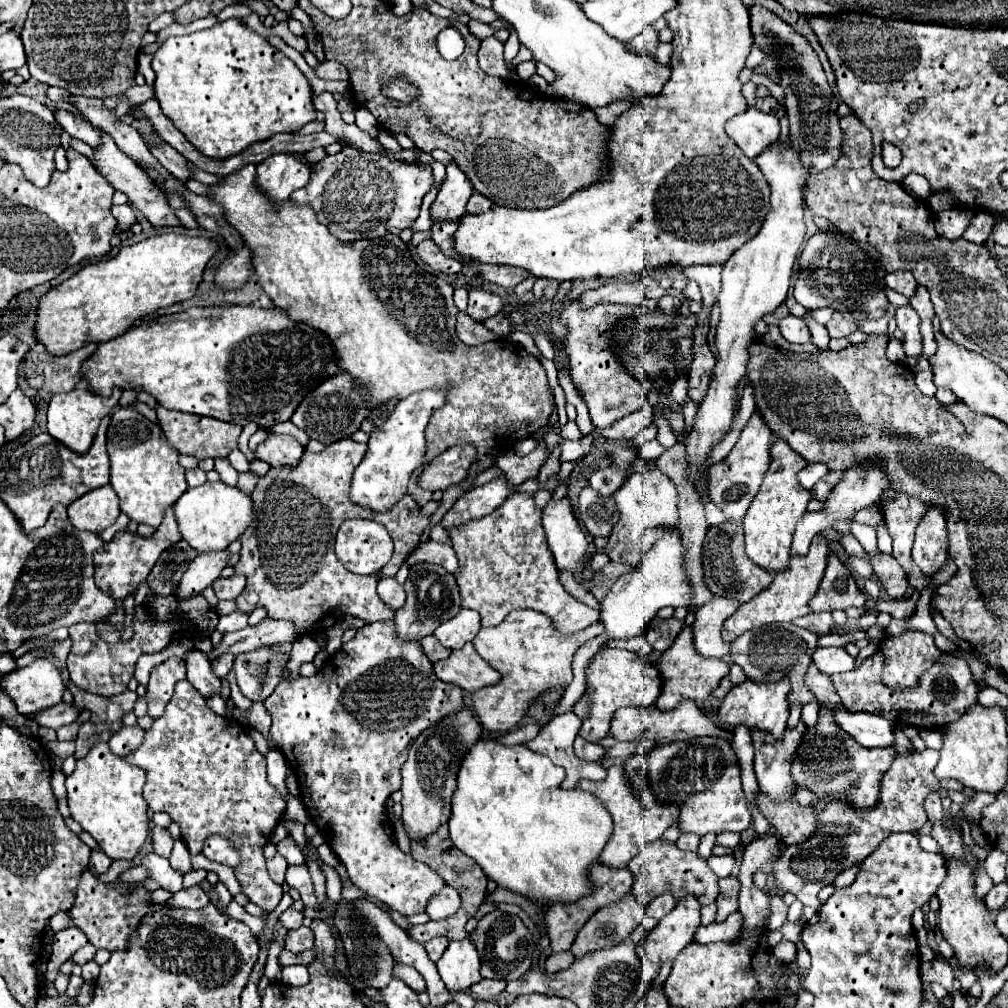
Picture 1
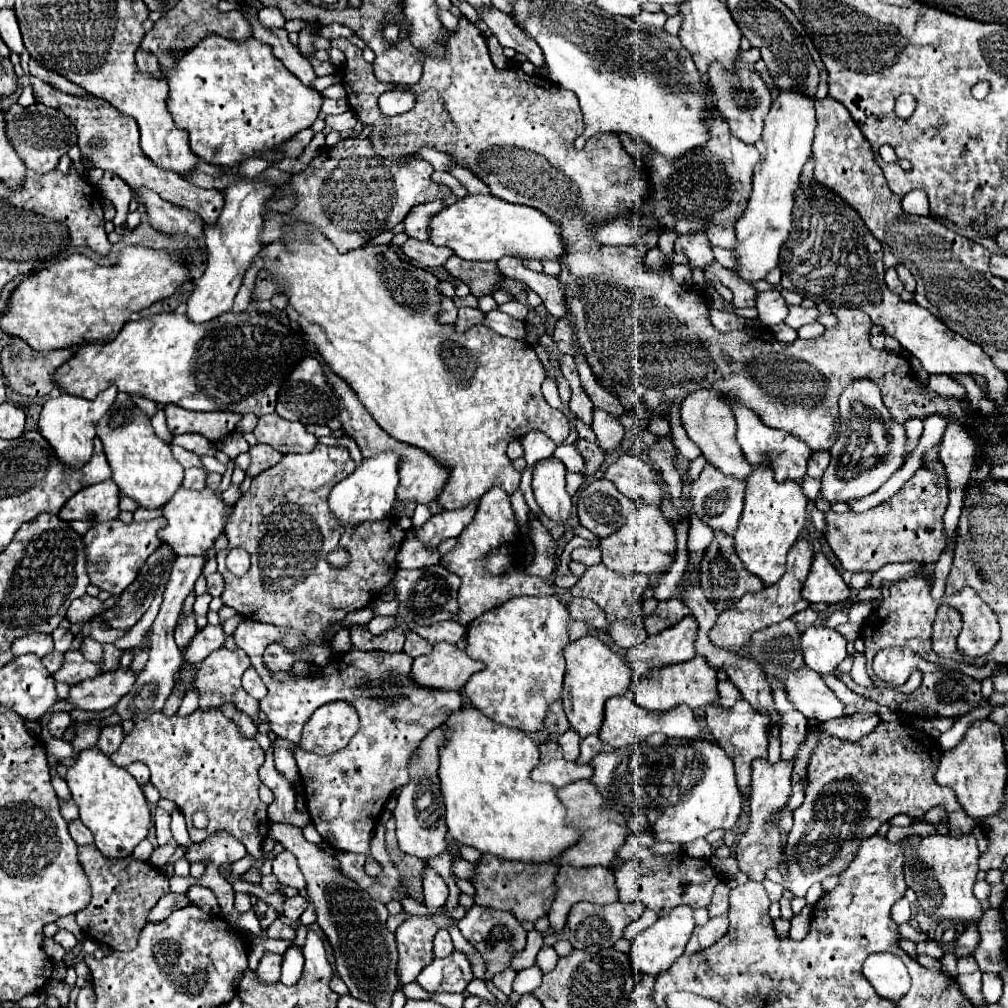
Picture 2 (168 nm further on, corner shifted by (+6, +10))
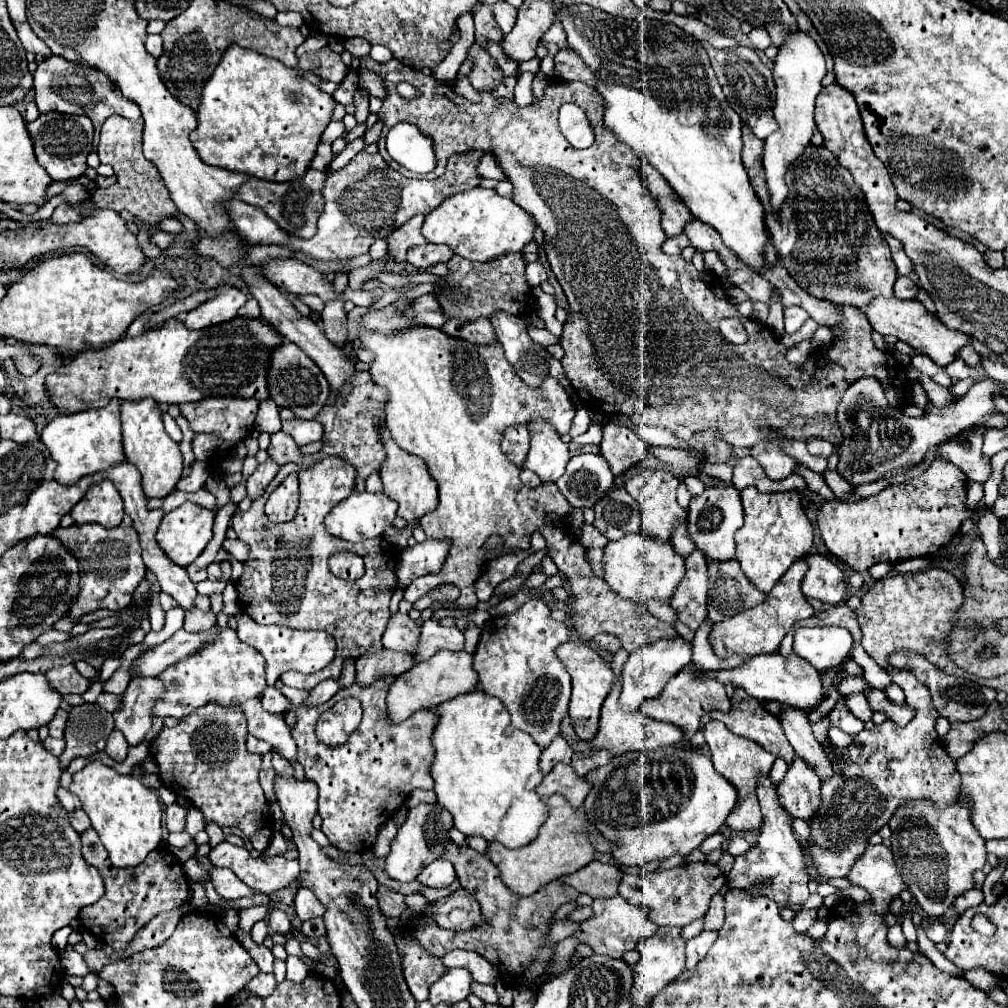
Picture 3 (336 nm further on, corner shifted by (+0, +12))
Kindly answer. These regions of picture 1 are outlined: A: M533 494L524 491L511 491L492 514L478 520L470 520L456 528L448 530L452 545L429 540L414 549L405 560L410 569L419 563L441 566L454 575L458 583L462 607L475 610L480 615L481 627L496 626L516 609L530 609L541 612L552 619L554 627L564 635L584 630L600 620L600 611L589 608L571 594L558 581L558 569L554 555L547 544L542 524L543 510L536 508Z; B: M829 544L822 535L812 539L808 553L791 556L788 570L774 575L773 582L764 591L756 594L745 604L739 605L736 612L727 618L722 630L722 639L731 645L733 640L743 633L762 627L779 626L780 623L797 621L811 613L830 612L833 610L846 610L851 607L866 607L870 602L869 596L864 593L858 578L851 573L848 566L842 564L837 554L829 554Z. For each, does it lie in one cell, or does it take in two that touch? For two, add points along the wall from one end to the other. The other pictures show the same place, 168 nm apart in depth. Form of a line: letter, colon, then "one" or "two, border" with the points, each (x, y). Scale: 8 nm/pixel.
A: two, border (451, 545), (458, 567), (454, 575)
B: two, border (829, 554), (818, 587), (808, 603), (811, 612)

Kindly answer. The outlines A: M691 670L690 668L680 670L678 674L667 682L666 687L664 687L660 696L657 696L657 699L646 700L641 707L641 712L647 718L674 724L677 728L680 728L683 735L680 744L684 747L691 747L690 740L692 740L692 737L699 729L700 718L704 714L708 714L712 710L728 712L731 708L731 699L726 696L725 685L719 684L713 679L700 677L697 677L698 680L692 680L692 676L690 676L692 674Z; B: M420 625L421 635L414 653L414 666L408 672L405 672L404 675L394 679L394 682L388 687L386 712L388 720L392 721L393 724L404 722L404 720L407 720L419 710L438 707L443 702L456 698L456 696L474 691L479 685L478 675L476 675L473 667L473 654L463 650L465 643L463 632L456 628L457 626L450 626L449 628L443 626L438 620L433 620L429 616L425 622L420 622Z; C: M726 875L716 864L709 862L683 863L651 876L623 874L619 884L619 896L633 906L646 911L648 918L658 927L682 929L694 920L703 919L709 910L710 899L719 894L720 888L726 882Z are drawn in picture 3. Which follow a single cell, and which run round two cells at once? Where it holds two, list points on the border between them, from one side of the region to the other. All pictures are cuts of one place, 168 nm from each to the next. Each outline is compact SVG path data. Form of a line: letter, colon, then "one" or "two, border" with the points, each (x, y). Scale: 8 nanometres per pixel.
A: one
B: two, border (462, 650), (441, 649), (430, 657), (415, 663)
C: one

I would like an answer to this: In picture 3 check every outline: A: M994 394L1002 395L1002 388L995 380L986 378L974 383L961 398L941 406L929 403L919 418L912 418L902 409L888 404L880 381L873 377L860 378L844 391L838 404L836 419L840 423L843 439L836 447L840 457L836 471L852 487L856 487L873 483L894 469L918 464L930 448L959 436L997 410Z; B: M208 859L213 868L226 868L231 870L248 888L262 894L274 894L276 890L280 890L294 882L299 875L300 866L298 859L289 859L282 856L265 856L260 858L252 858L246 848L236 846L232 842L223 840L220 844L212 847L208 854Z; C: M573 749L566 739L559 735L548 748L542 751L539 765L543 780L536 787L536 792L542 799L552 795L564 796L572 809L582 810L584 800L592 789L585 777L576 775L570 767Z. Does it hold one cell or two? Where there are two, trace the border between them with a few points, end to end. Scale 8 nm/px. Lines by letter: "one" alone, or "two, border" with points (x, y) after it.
A: one
B: one
C: two, border (569, 765), (559, 762), (543, 777)

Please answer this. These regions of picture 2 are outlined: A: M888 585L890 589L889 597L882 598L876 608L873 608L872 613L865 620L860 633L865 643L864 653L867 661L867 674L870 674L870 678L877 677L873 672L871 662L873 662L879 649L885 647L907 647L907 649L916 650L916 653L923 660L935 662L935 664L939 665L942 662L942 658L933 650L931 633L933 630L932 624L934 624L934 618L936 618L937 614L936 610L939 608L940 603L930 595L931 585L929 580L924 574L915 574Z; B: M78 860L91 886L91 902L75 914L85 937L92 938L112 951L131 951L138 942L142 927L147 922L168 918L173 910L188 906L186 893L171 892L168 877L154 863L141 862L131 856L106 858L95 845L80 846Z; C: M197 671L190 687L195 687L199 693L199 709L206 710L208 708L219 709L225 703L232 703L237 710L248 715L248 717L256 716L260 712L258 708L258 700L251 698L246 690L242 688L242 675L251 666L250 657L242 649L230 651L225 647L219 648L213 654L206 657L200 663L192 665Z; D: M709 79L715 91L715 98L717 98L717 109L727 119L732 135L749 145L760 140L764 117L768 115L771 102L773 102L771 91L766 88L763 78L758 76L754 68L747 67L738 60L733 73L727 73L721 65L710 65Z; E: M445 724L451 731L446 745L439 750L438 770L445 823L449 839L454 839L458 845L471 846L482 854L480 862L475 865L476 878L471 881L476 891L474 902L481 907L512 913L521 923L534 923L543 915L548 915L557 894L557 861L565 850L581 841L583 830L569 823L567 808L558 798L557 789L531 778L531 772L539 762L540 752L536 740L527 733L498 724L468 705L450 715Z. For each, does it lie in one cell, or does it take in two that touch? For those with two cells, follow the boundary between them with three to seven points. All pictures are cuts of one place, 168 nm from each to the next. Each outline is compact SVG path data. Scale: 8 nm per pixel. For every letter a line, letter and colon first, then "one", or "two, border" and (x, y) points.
A: one
B: two, border (170, 891), (165, 893), (149, 910), (147, 921)
C: one
D: one
E: two, border (482, 856), (490, 855), (501, 860), (517, 860), (528, 864), (556, 863)

